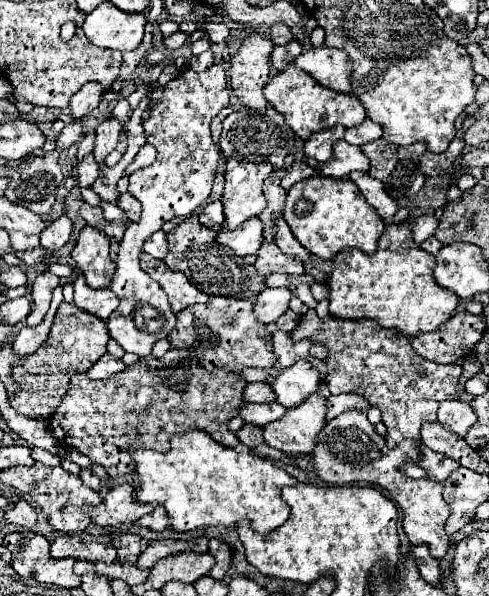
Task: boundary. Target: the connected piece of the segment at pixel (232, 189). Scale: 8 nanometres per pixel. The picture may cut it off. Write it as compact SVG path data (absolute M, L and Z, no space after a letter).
M237 160L227 162L225 170L225 194L221 198L225 206L225 224L229 230L239 228L247 218L259 216L265 208L261 192L263 180L273 172L269 162L243 164Z

